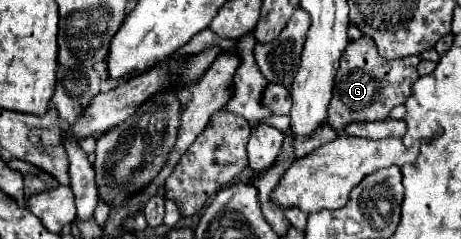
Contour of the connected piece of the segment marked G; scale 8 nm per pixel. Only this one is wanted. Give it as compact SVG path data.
M364 35L358 41L350 41L340 57L340 69L334 81L334 97L328 105L326 123L338 133L350 123L362 121L380 121L386 119L390 109L402 105L412 93L412 85L418 79L416 65L420 57L402 57L402 59L384 59L380 57L372 37Z

